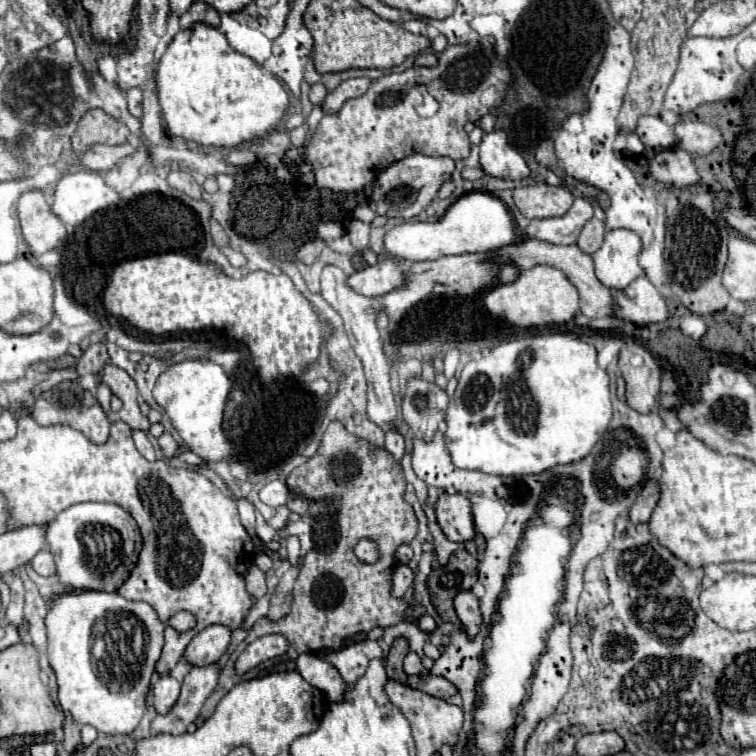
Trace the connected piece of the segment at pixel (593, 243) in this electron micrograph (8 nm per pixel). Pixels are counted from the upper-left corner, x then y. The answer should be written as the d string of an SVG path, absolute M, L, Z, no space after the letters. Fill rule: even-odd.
M588 220L580 232L580 238L578 238L578 248L580 250L586 250L586 254L594 254L600 246L602 246L602 238L604 238L604 222L602 220Z

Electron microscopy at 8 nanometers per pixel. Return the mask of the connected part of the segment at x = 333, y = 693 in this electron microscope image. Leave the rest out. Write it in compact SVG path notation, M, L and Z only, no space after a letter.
M300 654L296 660L296 670L314 688L320 688L330 702L342 702L346 694L346 682L342 680L336 666L314 654Z

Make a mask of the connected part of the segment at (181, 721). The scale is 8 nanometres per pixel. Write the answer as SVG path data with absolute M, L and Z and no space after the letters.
M216 664L192 668L182 684L180 698L176 706L166 716L156 716L152 720L150 732L152 734L184 734L186 728L200 716L200 708L210 696L218 682L218 668Z

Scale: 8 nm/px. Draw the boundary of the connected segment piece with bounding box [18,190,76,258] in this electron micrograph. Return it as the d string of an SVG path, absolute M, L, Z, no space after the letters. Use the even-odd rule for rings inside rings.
M30 190L20 196L18 218L24 242L28 244L28 250L34 258L56 248L60 242L65 242L76 227L62 224L50 212L50 200L42 190Z

